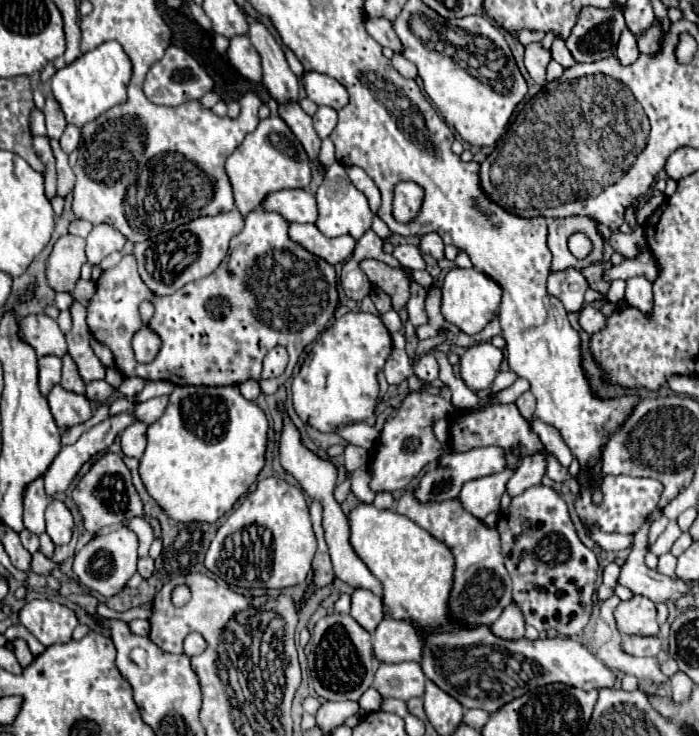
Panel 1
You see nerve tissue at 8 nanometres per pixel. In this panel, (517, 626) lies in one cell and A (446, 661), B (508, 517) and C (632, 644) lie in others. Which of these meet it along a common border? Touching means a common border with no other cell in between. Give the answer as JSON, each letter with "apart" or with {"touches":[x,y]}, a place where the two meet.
{"A":{"touches":[503,638]},"B":{"touches":[520,612]},"C":"apart"}

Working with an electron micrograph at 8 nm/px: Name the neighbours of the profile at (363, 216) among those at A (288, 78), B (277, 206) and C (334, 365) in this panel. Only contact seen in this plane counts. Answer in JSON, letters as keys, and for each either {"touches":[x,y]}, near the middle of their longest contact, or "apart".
{"A":"apart","B":{"touches":[316,208]},"C":"apart"}

